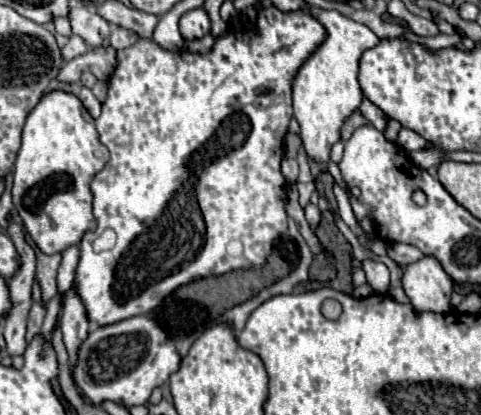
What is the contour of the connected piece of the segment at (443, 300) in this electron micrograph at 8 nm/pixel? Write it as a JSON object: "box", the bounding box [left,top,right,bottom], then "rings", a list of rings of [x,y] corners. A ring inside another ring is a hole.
{"box":[402,256,452,312],"rings":[[[426,256],[404,270],[402,288],[416,312],[452,312],[452,280],[432,256]]]}

